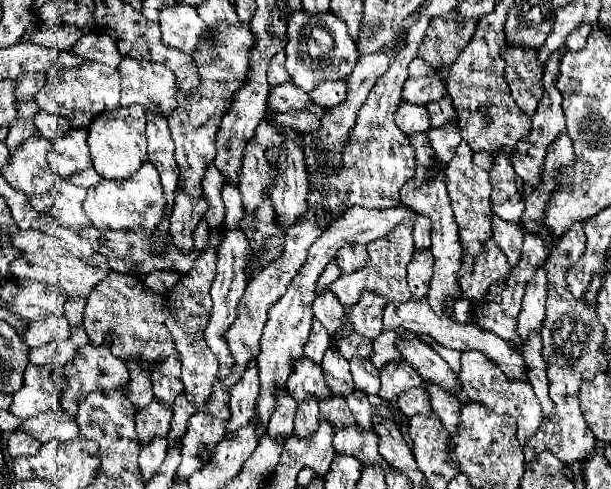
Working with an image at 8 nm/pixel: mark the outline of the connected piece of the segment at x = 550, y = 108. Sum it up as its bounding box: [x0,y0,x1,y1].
[514,47,566,185]

